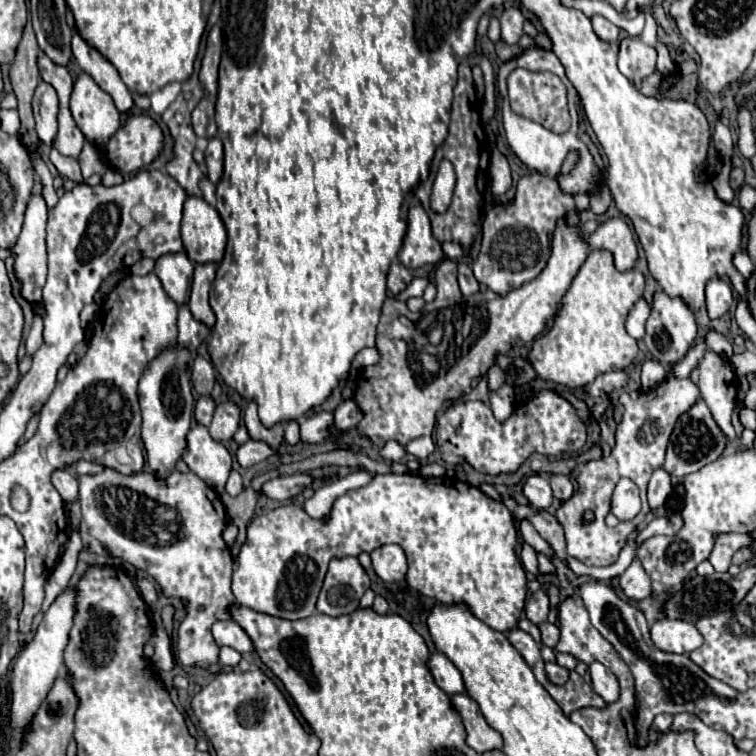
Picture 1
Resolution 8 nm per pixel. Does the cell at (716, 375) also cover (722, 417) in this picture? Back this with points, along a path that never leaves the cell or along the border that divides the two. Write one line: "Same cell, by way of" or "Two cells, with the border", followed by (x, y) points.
Same cell, by way of (722, 396)

